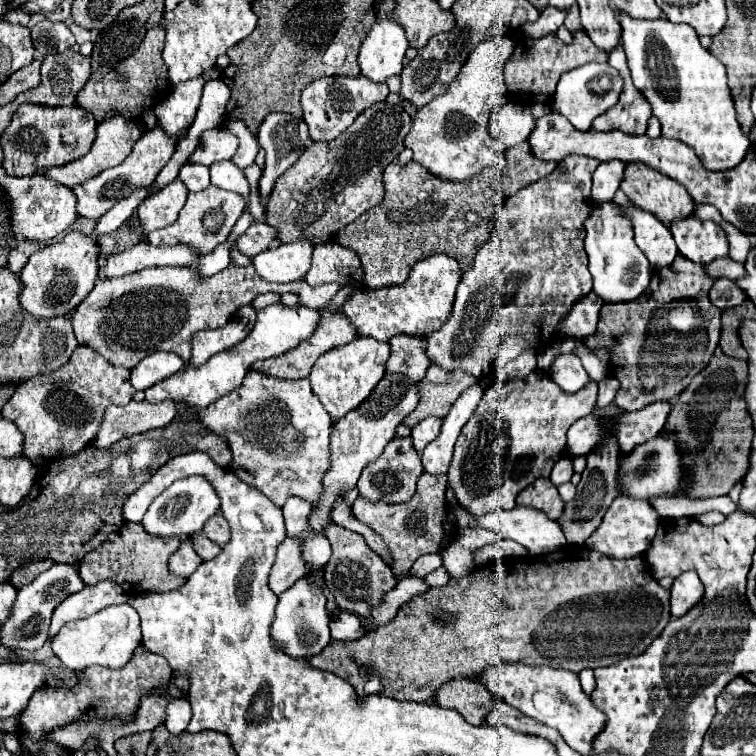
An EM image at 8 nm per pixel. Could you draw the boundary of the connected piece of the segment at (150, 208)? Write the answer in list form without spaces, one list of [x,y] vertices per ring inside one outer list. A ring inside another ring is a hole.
[[[173,180],[171,184],[167,184],[167,188],[147,198],[137,208],[143,236],[149,236],[149,232],[173,224],[177,220],[179,210],[185,206],[185,200],[187,200],[187,188],[181,180]]]

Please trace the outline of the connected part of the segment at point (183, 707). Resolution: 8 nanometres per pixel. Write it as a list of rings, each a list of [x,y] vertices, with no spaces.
[[[175,698],[167,704],[167,722],[165,722],[165,726],[171,734],[183,732],[187,728],[189,720],[191,720],[191,708],[189,708],[189,704],[185,704],[185,698]]]

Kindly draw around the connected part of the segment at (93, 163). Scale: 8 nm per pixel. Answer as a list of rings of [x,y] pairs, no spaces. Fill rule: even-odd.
[[[111,116],[107,120],[103,120],[97,128],[97,136],[95,136],[95,142],[91,144],[91,150],[79,158],[79,160],[73,160],[71,164],[63,164],[63,168],[47,168],[45,176],[63,184],[63,186],[69,186],[69,188],[75,188],[77,184],[101,174],[103,170],[111,168],[111,166],[117,166],[121,164],[129,154],[131,154],[131,148],[133,144],[141,138],[141,132],[137,130],[137,124],[135,120],[127,120],[123,116]]]

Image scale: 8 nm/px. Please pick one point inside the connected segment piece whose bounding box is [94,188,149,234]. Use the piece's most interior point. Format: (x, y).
(112, 220)

